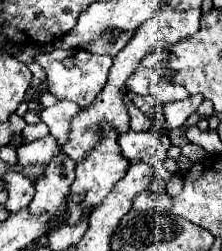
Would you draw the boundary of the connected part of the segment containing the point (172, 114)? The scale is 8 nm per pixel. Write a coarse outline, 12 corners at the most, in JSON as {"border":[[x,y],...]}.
{"border":[[203,95],[165,105],[167,125],[181,127],[197,111]]}

